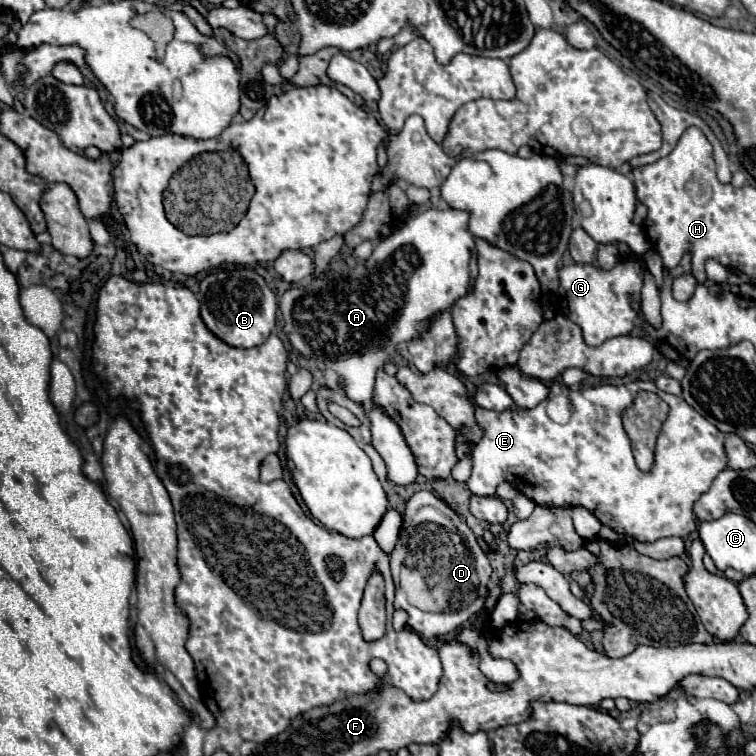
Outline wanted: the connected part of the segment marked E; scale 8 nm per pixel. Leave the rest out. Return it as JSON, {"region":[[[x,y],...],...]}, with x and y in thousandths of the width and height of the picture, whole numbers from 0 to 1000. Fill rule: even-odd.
{"region":[[[862,504],[770,515],[728,507],[728,525],[741,520],[757,530],[754,557],[746,562],[725,552],[722,530],[706,541],[677,536],[661,546],[630,541],[630,560],[640,573],[624,597],[619,647],[627,655],[646,657],[656,655],[656,644],[669,636],[720,671],[775,671],[796,694],[847,718],[865,718],[878,710],[907,710],[921,702],[915,668],[963,615],[958,573],[923,549],[902,525],[868,515]],[[847,517],[862,517],[886,536],[876,581],[868,586],[865,626],[849,626],[841,618],[833,578],[823,560],[825,541],[836,536]]]}

